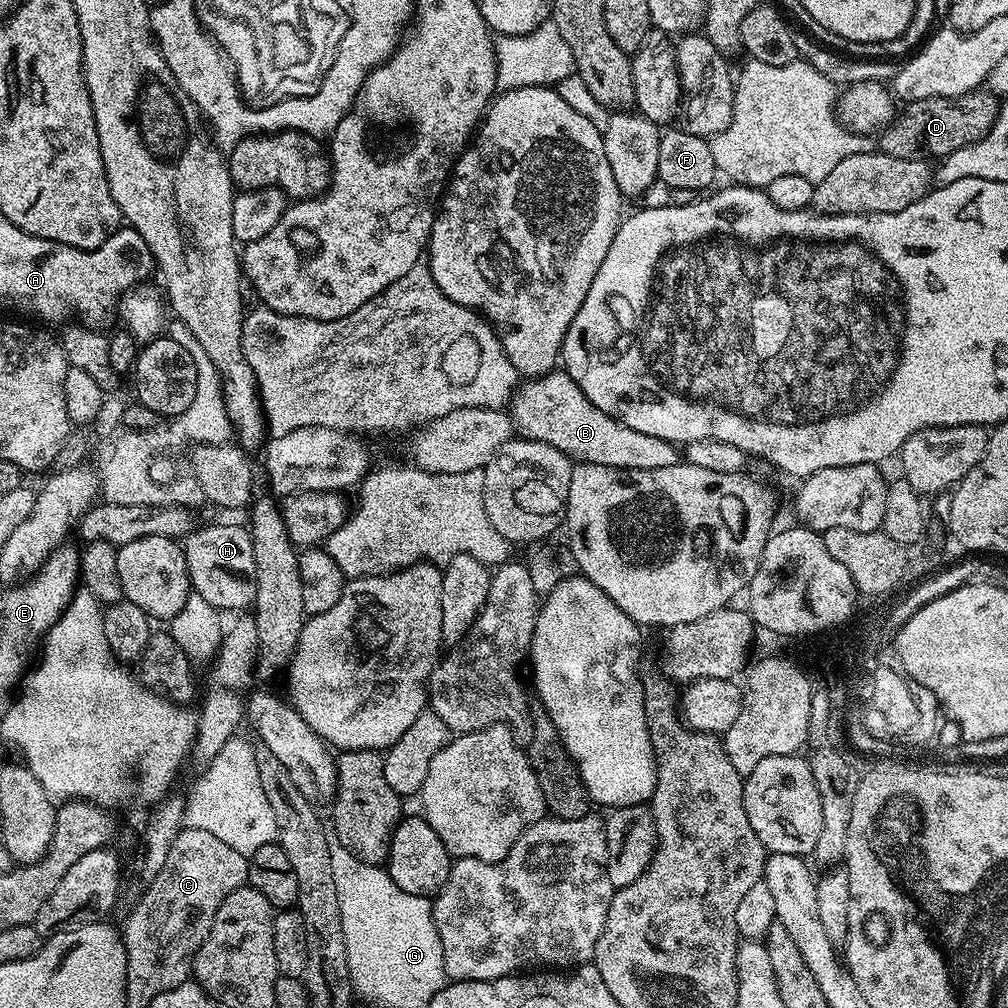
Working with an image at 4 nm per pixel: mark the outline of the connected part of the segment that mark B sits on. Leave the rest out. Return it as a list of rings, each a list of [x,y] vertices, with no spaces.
[[[553,370],[545,376],[525,379],[510,401],[510,415],[515,431],[523,439],[546,442],[562,450],[562,454],[566,454],[573,462],[629,470],[662,470],[662,466],[674,466],[682,460],[681,449],[671,440],[654,438],[654,434],[642,434],[642,430],[630,430],[630,426],[616,420],[609,412],[598,410],[598,406],[594,406],[594,402],[590,402],[590,398],[578,390],[578,382],[574,382],[574,378],[570,378],[563,370]]]

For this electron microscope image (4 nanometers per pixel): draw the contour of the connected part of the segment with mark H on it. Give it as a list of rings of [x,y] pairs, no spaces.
[[[208,524],[205,528],[193,527],[192,531],[183,537],[182,547],[193,593],[201,595],[217,610],[226,610],[232,612],[231,614],[251,609],[255,605],[254,546],[252,533],[245,525],[244,528],[240,524]]]

